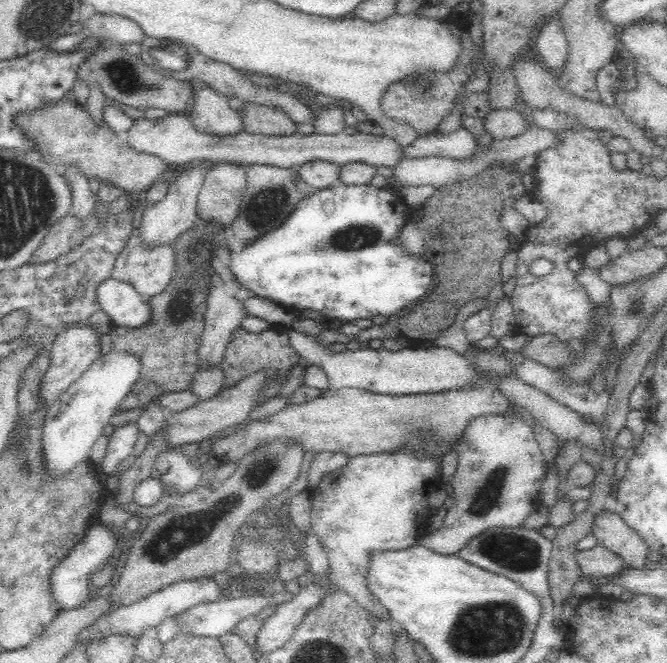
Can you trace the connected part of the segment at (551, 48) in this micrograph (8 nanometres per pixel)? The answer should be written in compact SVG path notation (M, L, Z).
M556 18L543 26L542 32L536 40L542 66L549 71L560 68L566 62L565 38Z

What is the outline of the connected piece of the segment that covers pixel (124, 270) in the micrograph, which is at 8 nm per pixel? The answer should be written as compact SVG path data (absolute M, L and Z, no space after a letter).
M137 232L120 254L112 278L131 284L141 296L150 298L166 288L174 268L173 250L169 246L148 250L139 245Z

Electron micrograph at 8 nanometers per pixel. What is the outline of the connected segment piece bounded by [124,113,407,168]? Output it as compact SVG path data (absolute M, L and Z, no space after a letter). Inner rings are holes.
M170 113L157 120L140 118L124 136L127 146L136 152L158 155L169 163L184 164L192 160L208 159L214 163L228 162L249 165L264 163L279 167L290 168L301 166L313 160L326 160L338 164L351 162L365 162L374 166L398 166L406 156L406 147L394 137L374 136L354 130L347 130L338 134L315 133L303 136L297 133L290 137L266 137L260 134L244 132L236 137L212 138L198 133L193 126L191 116Z

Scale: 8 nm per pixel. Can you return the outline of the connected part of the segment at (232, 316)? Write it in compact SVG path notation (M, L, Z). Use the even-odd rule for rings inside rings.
M216 276L212 294L208 298L206 326L196 357L201 374L208 370L221 370L231 334L242 326L242 320L249 315L244 303L226 292L224 285Z

